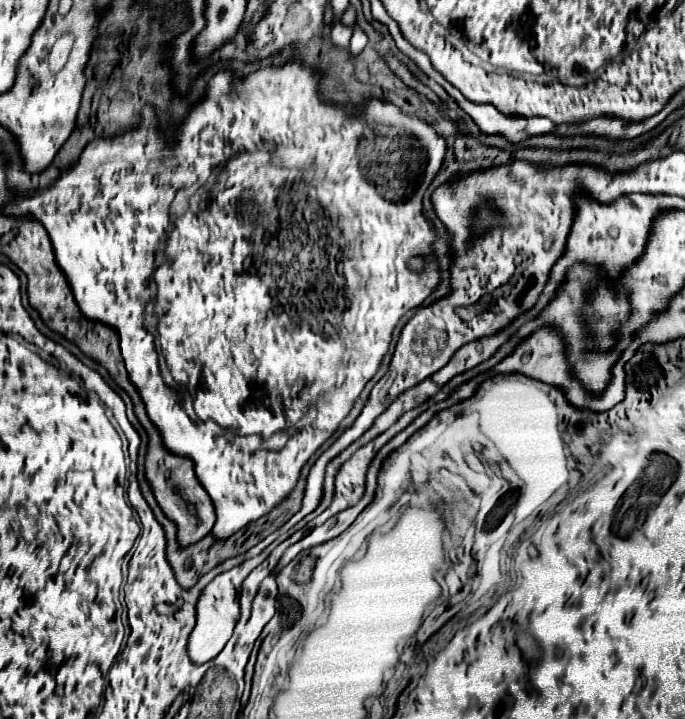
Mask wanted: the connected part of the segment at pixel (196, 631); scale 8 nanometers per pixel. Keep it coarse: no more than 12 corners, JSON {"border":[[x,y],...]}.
{"border":[[193,627],[187,639],[191,663],[211,661],[233,627]]}

